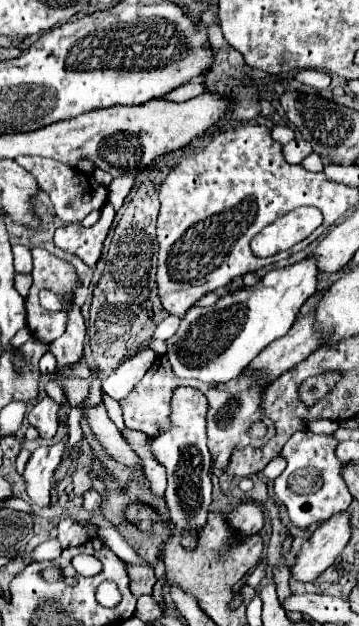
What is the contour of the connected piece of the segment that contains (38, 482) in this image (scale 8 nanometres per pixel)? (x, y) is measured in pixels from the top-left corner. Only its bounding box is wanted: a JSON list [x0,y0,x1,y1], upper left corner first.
[24,444,64,506]

